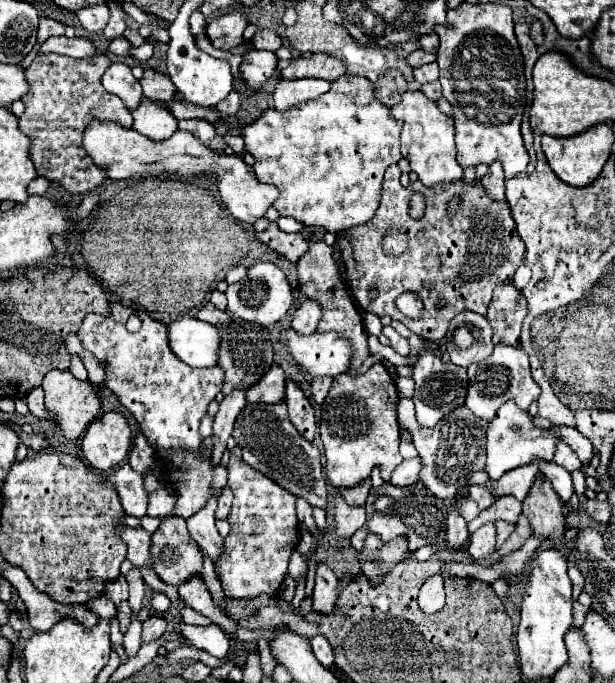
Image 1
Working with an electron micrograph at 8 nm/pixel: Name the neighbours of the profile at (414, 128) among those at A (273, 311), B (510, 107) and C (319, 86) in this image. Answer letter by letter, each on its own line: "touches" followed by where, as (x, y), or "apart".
A: apart
B: touches (454, 143)
C: apart

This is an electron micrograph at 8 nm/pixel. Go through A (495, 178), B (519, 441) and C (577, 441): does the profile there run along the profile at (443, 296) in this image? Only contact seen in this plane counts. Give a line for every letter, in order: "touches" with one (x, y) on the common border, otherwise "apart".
A: touches (488, 194)
B: apart
C: apart

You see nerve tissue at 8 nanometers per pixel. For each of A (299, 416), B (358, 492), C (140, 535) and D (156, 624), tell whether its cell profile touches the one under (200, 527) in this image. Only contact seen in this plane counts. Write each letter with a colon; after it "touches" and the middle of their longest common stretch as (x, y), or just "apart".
A: apart
B: apart
C: apart
D: apart

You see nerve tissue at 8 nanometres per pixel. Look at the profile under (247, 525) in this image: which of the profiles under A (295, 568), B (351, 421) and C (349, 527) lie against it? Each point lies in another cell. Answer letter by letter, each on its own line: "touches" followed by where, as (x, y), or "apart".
A: touches (288, 560)
B: apart
C: apart

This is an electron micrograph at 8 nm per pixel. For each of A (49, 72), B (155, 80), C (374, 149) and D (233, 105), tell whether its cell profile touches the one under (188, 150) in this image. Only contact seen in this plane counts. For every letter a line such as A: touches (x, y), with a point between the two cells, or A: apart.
A: touches (85, 147)
B: apart
C: touches (266, 183)
D: apart

